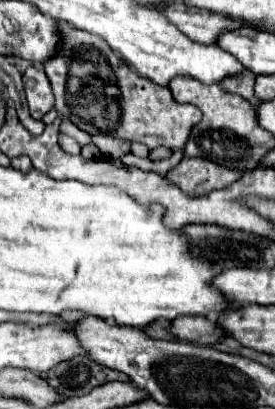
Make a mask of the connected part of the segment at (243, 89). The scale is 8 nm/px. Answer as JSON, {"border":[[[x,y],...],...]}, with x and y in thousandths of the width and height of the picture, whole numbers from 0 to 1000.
{"border":[[[887,169],[865,183],[829,183],[822,193],[807,193],[807,213],[836,227],[880,232],[887,242],[916,242],[924,237],[924,193],[931,183],[909,169]]]}

